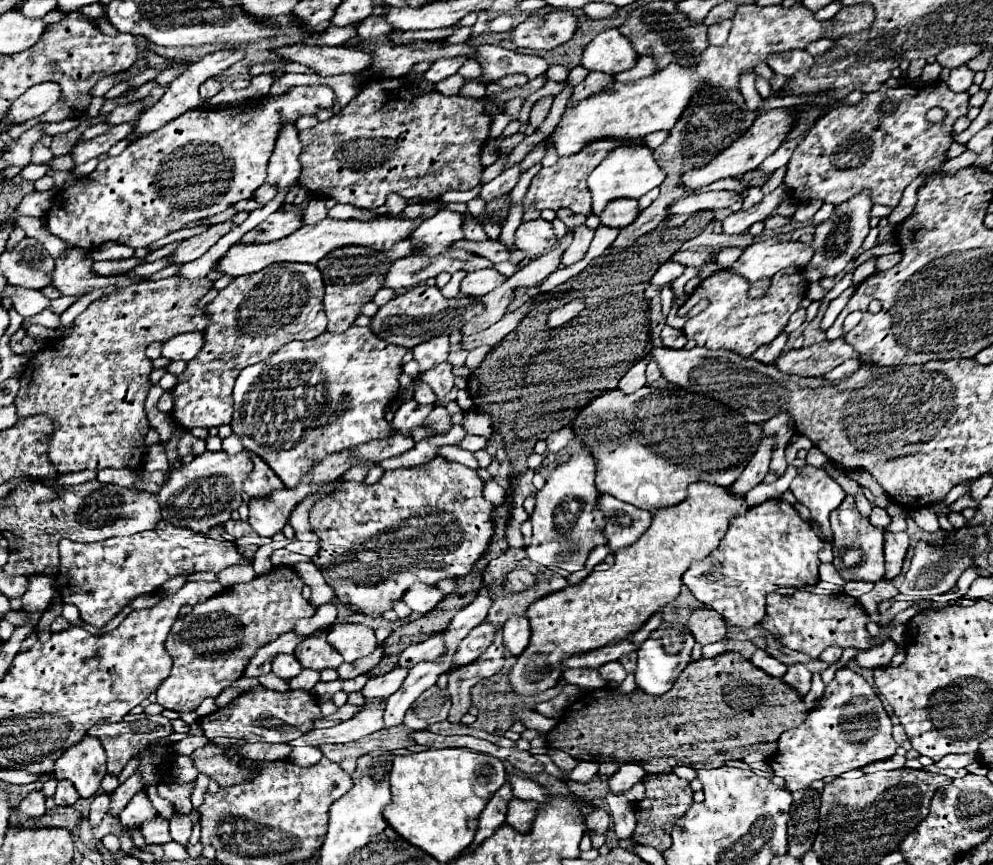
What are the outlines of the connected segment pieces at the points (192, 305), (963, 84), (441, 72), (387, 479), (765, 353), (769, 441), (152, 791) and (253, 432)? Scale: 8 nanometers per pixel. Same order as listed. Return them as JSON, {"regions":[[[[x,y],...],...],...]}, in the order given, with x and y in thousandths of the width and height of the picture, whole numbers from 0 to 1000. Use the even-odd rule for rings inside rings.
{"regions":[[[[172,319],[172,321],[162,321],[162,324],[144,324],[140,328],[134,328],[134,331],[126,331],[124,335],[116,338],[116,340],[110,340],[110,342],[104,342],[96,349],[92,349],[88,354],[86,361],[82,361],[74,377],[72,377],[72,386],[65,388],[65,391],[53,391],[51,395],[45,398],[43,405],[39,405],[33,414],[39,414],[39,416],[33,416],[25,423],[25,428],[21,430],[19,435],[19,455],[15,458],[15,469],[17,469],[17,481],[19,483],[27,483],[27,481],[37,481],[37,479],[45,479],[45,481],[51,481],[53,490],[55,490],[55,499],[51,502],[51,513],[49,513],[49,532],[51,536],[59,543],[59,546],[80,546],[80,543],[102,543],[102,541],[134,541],[134,543],[140,543],[142,541],[142,534],[144,534],[144,520],[146,520],[146,504],[148,504],[148,497],[150,497],[150,488],[148,488],[148,481],[146,481],[146,474],[144,474],[144,467],[146,467],[146,460],[148,460],[148,453],[152,449],[152,439],[150,439],[150,432],[154,428],[152,423],[152,416],[146,412],[146,402],[156,395],[156,393],[170,393],[178,386],[184,386],[184,384],[190,384],[190,382],[206,382],[208,375],[210,375],[210,365],[204,356],[200,356],[200,347],[215,333],[215,326],[210,321],[198,321],[198,324],[188,324],[184,319]]],[[[966,76],[966,79],[960,79],[958,81],[958,88],[954,92],[954,99],[960,104],[960,106],[972,106],[978,97],[980,97],[980,88],[982,83],[974,76]]],[[[468,65],[442,67],[442,69],[438,69],[438,72],[434,74],[434,79],[432,79],[426,88],[428,88],[428,92],[430,92],[430,95],[440,97],[442,92],[446,92],[446,90],[450,90],[450,88],[458,86],[458,83],[464,79],[464,74],[466,74],[466,72],[468,72]]],[[[440,527],[424,539],[388,543],[386,553],[374,562],[347,557],[337,569],[321,576],[311,592],[311,603],[325,603],[321,606],[325,610],[321,613],[323,627],[349,636],[372,629],[374,638],[392,638],[392,661],[388,666],[394,671],[390,668],[378,675],[355,673],[364,675],[360,677],[362,687],[353,687],[353,682],[345,684],[341,675],[333,675],[341,684],[341,696],[351,705],[382,712],[382,708],[394,703],[394,689],[398,684],[406,687],[418,673],[438,675],[446,668],[472,664],[496,617],[496,583],[484,573],[484,564],[486,555],[478,543]],[[460,571],[468,573],[466,583],[458,583]],[[360,689],[366,689],[368,698],[360,698]]],[[[787,386],[787,388],[782,388],[776,398],[766,400],[766,402],[764,402],[756,414],[764,416],[764,418],[768,418],[768,421],[778,421],[778,418],[780,418],[780,414],[789,407],[791,395],[793,395],[793,386]]],[[[766,502],[762,523],[756,527],[754,536],[750,539],[750,543],[742,553],[742,557],[736,562],[736,569],[740,569],[742,573],[750,573],[750,569],[756,562],[768,557],[768,553],[770,553],[770,548],[774,543],[774,534],[776,534],[778,520],[780,520],[780,506],[778,504],[772,504],[772,502]]],[[[153,906],[149,910],[149,921],[153,927],[154,933],[157,935],[158,941],[170,948],[176,940],[176,935],[172,928],[159,920],[158,908]]],[[[353,377],[343,386],[327,384],[311,395],[291,395],[269,416],[243,428],[235,449],[237,476],[233,495],[243,504],[245,516],[263,527],[289,564],[297,564],[325,527],[353,520],[362,511],[394,504],[388,472],[402,453],[404,414],[408,407],[408,402],[390,398],[372,379],[362,377]]]]}

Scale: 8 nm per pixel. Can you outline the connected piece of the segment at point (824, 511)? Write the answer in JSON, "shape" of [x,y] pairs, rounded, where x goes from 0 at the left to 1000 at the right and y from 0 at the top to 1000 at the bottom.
{"shape":[[[811,539],[809,548],[797,557],[795,566],[807,583],[815,587],[825,620],[829,624],[839,624],[839,617],[835,613],[835,592],[849,580],[849,564],[829,541]]]}

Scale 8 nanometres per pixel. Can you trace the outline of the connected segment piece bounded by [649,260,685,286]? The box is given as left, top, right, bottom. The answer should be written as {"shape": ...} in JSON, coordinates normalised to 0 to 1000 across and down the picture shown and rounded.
{"shape":[[[672,301],[672,305],[668,305],[668,310],[664,310],[664,314],[660,314],[660,321],[654,324],[656,331],[668,331],[678,326],[682,319],[686,319],[686,314],[690,312],[688,305],[682,305],[678,301]]]}

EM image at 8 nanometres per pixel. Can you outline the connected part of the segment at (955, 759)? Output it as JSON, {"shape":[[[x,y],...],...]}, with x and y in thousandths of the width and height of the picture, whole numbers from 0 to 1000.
{"shape":[[[956,872],[942,881],[944,888],[972,888],[984,879],[984,872]]]}

